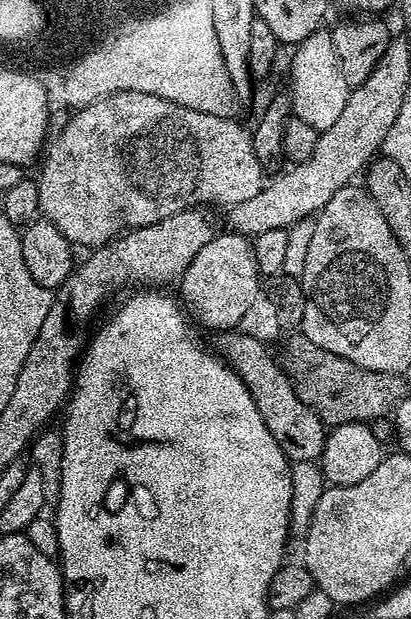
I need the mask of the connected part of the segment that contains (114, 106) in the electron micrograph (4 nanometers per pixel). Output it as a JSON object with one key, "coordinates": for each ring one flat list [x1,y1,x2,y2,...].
{"coordinates":[[116,92,102,99,96,99,94,103,79,108,73,112,74,115,66,123,66,128,58,135,58,140,49,144,42,163,42,176,37,176,36,182,40,201,38,209,41,218,48,220,75,248,87,247,93,249,102,247,110,240,118,238,127,229,135,227,147,227,153,223,164,221,164,217,172,217,172,213,180,213,189,207,205,207,215,205,214,203,226,203,233,205,240,201,249,201,260,193,260,189,266,186,268,175,263,171,259,161,256,159,256,152,253,148,253,137,249,130,242,128,234,117,213,116,211,113,197,112,196,109,185,108,184,105,174,104,164,97,154,96,152,93,144,92]]}

